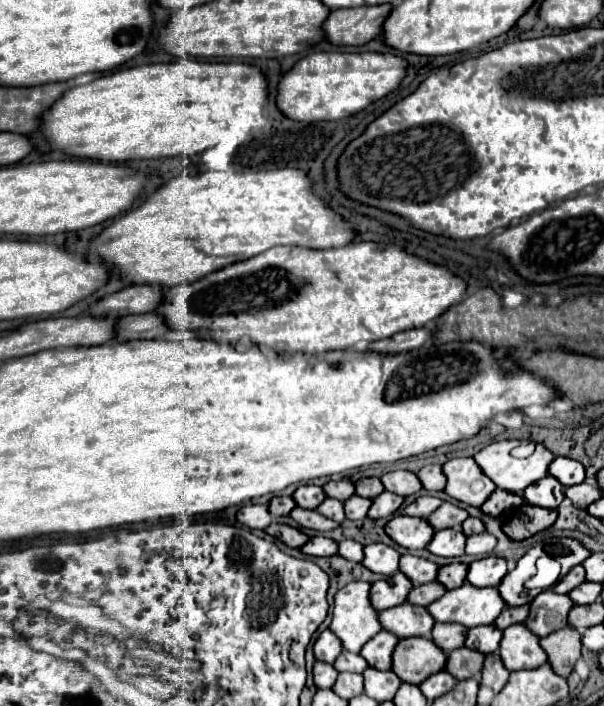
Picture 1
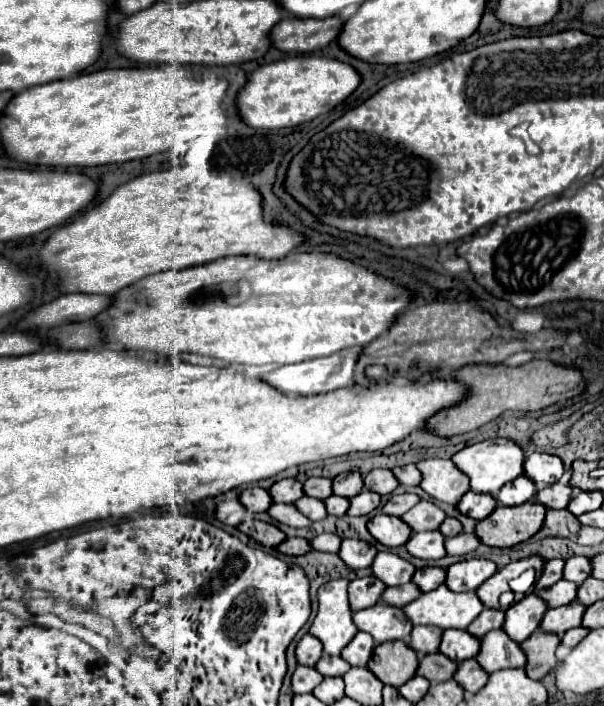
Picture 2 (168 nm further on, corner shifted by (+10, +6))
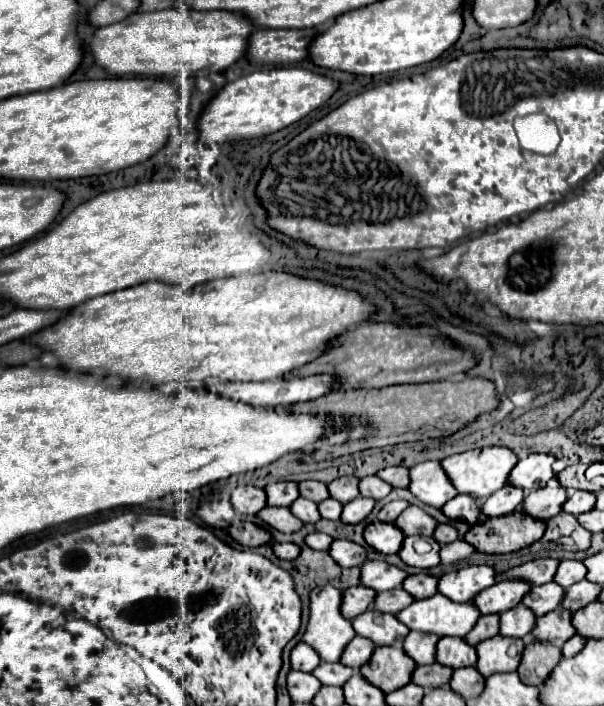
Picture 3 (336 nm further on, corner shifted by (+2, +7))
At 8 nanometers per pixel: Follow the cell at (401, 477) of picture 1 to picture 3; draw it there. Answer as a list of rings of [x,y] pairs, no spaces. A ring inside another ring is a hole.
[[[366,476],[360,480],[360,494],[366,498],[374,498],[374,500],[382,500],[384,496],[388,496],[392,490],[392,486],[384,480],[380,480],[378,476]]]

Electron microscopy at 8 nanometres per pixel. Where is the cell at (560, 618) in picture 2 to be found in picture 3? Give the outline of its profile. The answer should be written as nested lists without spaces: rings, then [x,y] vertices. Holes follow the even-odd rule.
[[[564,606],[552,610],[536,620],[536,628],[532,632],[542,642],[552,642],[556,646],[562,646],[568,638],[576,634],[576,628],[572,626],[572,612]]]

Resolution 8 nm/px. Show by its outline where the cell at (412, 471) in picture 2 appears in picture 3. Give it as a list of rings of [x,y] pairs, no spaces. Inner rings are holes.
[[[392,466],[392,468],[384,468],[378,472],[378,476],[382,480],[386,480],[388,484],[392,484],[394,488],[408,488],[410,486],[410,472],[404,466]]]

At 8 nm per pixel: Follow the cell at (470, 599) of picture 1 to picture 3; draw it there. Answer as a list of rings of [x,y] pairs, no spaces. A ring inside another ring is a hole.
[[[434,594],[424,600],[414,600],[408,608],[398,612],[400,622],[410,630],[430,632],[438,636],[466,636],[480,618],[476,604],[454,602],[444,594]]]

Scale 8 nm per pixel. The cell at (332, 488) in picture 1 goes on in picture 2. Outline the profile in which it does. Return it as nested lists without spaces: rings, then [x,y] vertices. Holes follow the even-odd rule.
[[[312,477],[304,481],[304,495],[308,497],[316,497],[320,501],[328,499],[332,495],[332,481],[324,479],[324,477]]]

